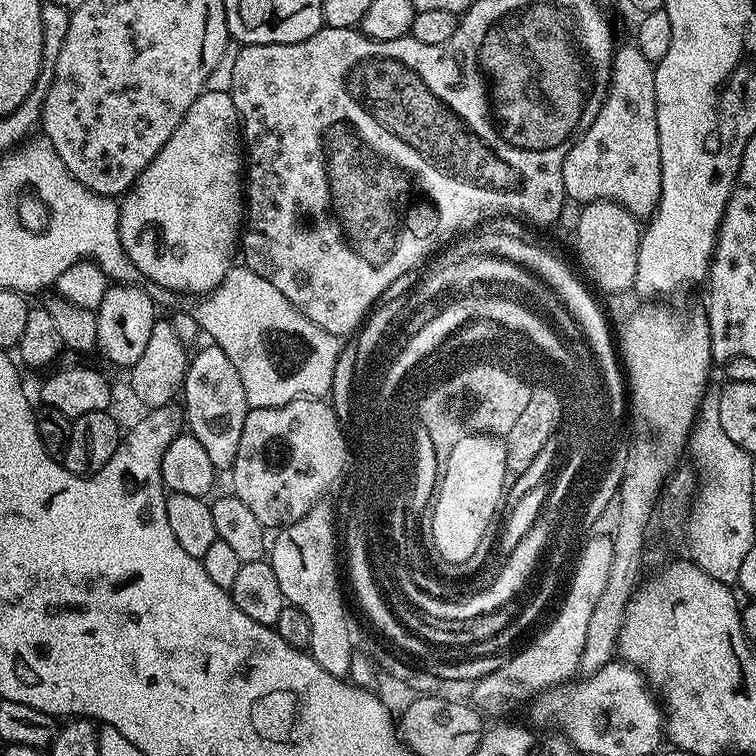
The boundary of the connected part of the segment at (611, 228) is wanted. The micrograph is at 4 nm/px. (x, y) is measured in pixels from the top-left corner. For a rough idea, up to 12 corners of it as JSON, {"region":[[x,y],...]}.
{"region":[[613,200],[580,208],[576,256],[597,293],[635,285],[641,221]]}

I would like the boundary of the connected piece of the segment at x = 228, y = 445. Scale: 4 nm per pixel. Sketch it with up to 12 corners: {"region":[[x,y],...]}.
{"region":[[217,344],[191,353],[187,431],[217,470],[231,469],[250,409]]}

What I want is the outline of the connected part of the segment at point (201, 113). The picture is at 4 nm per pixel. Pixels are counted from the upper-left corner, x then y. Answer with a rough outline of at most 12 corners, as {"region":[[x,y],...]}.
{"region":[[205,89],[124,193],[120,241],[157,289],[238,236],[239,116]]}

